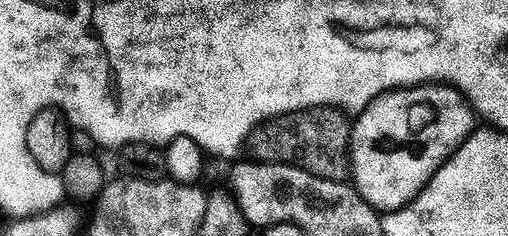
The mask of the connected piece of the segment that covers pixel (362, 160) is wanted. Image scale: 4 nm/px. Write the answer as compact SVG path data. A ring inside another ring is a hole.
M422 83L383 91L361 111L349 128L351 183L378 212L398 211L411 202L431 177L475 129L469 100L444 83Z

